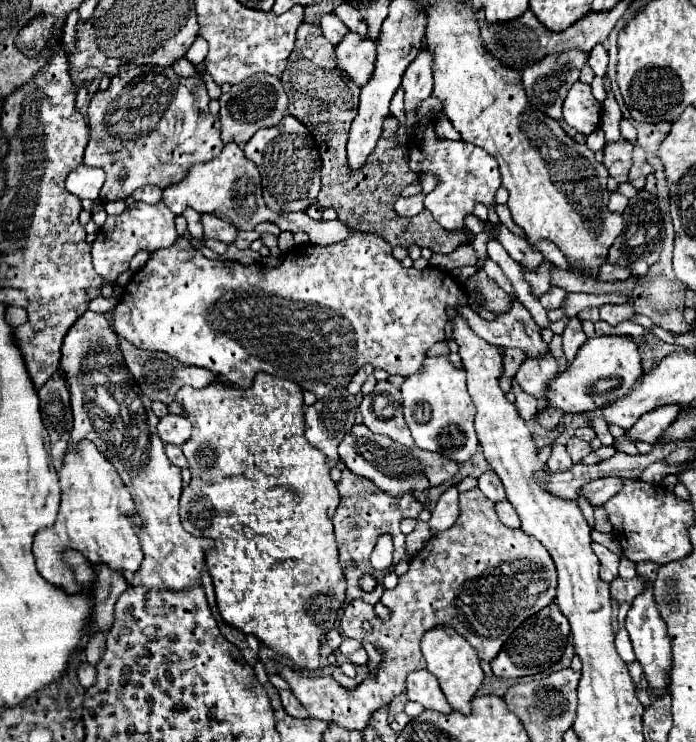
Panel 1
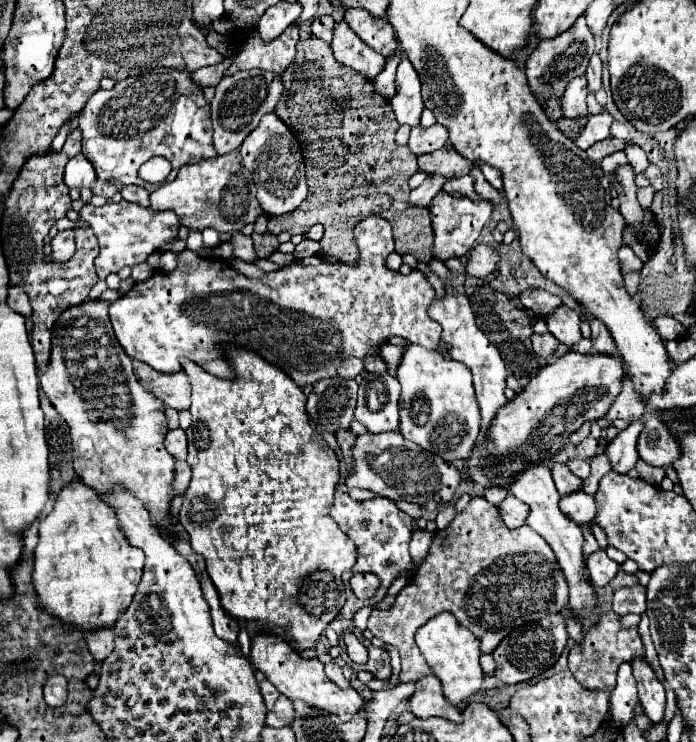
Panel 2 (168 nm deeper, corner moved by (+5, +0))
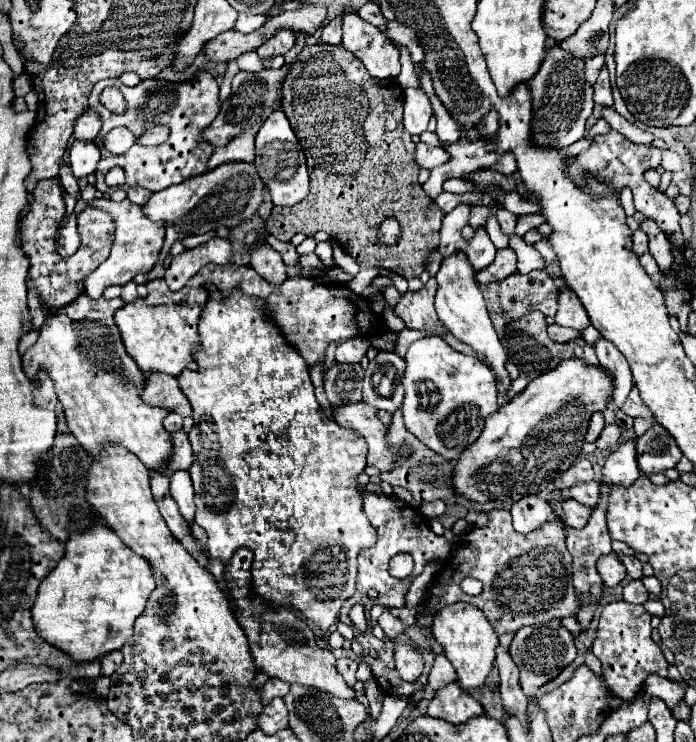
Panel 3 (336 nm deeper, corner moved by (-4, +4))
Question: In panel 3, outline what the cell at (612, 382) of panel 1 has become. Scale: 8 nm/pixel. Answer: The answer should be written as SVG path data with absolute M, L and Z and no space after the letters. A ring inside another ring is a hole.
M578 358L564 360L558 368L540 374L524 392L488 416L480 438L460 454L452 476L456 494L480 504L538 494L576 462L592 412L604 410L610 396L612 378L602 368L586 366ZM512 450L520 450L520 464L504 466Z

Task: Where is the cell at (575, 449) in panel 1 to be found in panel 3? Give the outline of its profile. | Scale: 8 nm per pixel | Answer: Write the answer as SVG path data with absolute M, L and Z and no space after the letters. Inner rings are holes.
M606 424L606 428L602 430L600 438L596 440L596 446L598 446L600 450L616 448L616 446L618 446L618 440L620 440L620 434L622 434L620 426L616 426L616 424Z

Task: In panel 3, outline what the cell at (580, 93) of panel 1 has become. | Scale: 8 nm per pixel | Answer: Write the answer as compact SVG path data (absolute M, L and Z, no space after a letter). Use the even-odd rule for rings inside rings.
M596 54L596 56L588 58L588 62L586 62L586 82L594 84L602 66L604 66L604 54Z

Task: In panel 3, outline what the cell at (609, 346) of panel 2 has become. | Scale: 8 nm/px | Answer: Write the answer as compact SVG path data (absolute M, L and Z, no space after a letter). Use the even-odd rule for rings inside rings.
M600 338L596 342L596 356L600 360L600 366L610 374L610 378L614 382L612 400L616 402L618 408L622 408L622 404L626 402L626 398L634 386L630 366L628 366L626 358L616 350L616 346L612 342L608 342L606 338Z

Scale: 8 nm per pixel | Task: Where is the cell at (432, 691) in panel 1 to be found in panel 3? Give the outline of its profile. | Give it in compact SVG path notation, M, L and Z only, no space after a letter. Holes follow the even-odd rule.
M448 684L446 688L440 688L434 696L434 700L428 706L428 716L446 720L454 726L468 722L474 716L482 716L484 708L482 704L464 692L458 684Z

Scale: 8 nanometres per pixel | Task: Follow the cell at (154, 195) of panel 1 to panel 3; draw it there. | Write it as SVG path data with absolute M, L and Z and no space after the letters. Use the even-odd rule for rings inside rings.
M142 186L128 188L128 190L126 190L126 194L128 194L128 200L130 200L130 202L134 202L134 204L138 204L138 206L142 206L142 204L152 196L152 192L150 192L150 190L144 190Z

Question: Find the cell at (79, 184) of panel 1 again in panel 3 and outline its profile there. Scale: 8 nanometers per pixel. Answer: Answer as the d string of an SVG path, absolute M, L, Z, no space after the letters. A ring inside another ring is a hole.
M74 140L70 146L70 168L76 178L84 178L96 170L100 148L90 140Z

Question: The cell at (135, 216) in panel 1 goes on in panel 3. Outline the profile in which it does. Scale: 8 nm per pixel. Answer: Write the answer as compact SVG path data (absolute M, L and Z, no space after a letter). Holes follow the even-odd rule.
M96 198L94 202L90 202L90 206L94 208L102 208L106 212L112 214L114 222L116 222L116 238L112 244L112 252L110 256L90 274L84 278L84 292L90 298L100 298L104 288L108 286L124 286L130 282L130 278L134 278L140 272L150 272L158 260L158 254L162 250L164 244L164 222L152 222L142 214L142 208L132 204L130 200L122 200L122 202L112 202L112 200L104 200L104 198Z

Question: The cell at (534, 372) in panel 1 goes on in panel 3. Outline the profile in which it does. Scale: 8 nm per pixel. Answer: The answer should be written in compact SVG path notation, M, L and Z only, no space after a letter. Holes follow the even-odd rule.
M552 324L552 326L548 326L548 334L550 334L550 338L552 340L576 340L576 338L580 338L582 334L578 332L578 330L572 330L572 328L562 328L562 326L556 326L556 324Z

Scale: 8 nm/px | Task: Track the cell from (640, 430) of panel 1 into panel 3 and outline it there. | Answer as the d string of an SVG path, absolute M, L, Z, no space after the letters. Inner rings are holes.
M624 442L616 452L612 452L602 466L602 480L610 482L610 486L632 486L640 478L640 470L636 464L634 442Z

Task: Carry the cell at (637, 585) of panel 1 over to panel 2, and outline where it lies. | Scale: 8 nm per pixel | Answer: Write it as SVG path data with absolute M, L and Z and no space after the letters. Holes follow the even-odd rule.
M619 570L619 572L617 572L617 576L615 576L615 578L609 582L609 586L611 586L613 590L637 586L637 576L633 576L633 574L625 574L623 570Z

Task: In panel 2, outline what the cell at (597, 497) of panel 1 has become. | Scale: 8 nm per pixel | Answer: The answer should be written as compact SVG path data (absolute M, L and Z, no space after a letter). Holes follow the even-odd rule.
M577 490L575 494L563 496L561 502L559 502L559 506L561 506L561 510L563 510L569 518L573 518L573 522L577 522L577 524L583 524L583 522L591 524L593 518L595 518L595 514L597 514L595 496L583 492L583 490Z

